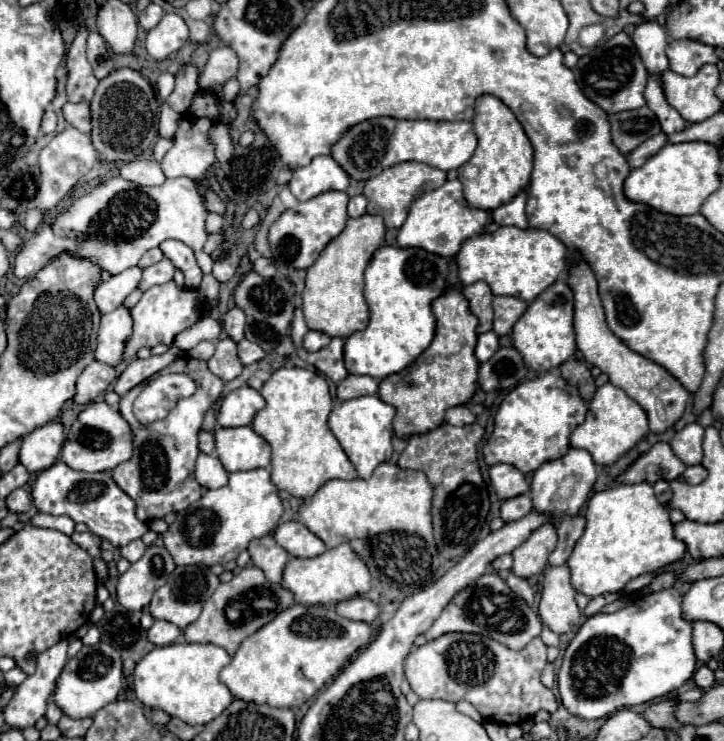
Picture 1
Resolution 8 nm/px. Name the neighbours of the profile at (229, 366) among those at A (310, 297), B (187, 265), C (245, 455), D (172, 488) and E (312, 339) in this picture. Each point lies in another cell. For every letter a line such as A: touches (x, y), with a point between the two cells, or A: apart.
A: apart
B: apart
C: apart
D: touches (214, 373)
E: apart

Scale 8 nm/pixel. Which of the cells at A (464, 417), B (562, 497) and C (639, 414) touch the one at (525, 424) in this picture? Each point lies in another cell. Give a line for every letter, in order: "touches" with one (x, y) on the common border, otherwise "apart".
A: apart
B: touches (552, 460)
C: touches (577, 425)

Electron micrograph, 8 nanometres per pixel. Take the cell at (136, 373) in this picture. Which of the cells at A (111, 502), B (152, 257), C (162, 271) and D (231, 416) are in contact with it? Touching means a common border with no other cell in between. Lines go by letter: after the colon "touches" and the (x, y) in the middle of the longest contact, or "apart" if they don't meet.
A: apart
B: apart
C: apart
D: apart

